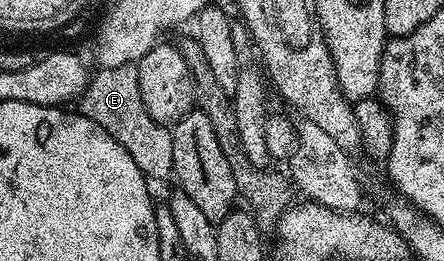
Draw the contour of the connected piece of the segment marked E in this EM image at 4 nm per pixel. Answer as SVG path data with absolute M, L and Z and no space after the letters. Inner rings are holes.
M136 64L98 68L96 72L90 76L89 86L79 98L79 112L110 133L125 148L127 155L135 159L139 171L150 182L170 180L173 177L173 134L170 126L155 123L155 119L147 115L147 107L143 107L143 95L139 91Z

